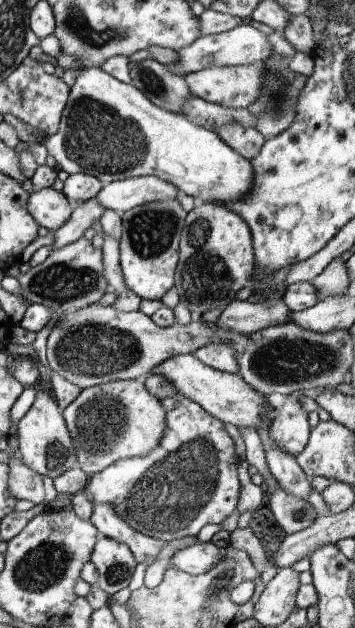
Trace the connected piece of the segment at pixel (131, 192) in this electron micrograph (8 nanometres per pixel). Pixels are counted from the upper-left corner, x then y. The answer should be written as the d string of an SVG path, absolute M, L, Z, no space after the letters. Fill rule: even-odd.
M134 176L102 186L96 199L106 209L117 211L122 215L126 210L140 204L180 196L179 189L169 181L164 181L156 176Z

